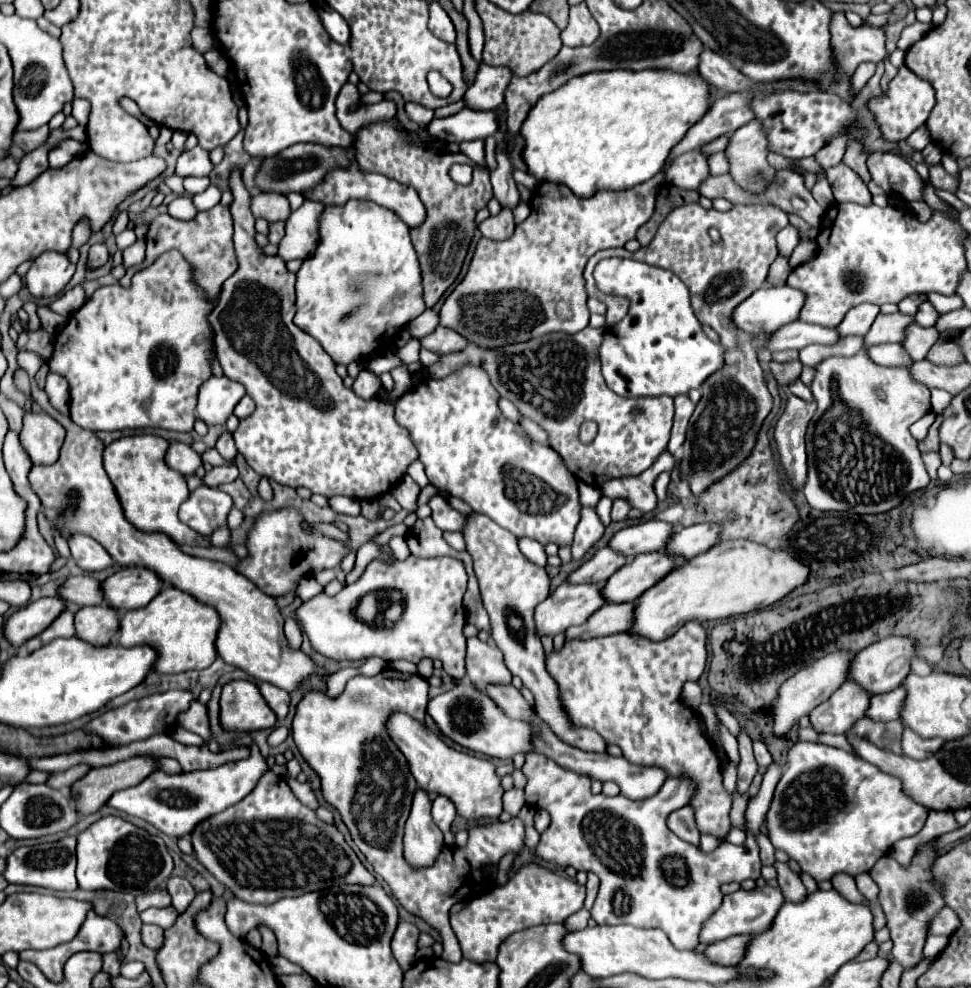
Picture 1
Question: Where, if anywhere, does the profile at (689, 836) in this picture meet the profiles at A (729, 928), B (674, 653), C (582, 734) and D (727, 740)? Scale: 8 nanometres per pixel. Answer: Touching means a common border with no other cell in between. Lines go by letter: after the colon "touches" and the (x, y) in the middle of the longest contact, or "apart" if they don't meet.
A: apart
B: touches (694, 819)
C: apart
D: apart

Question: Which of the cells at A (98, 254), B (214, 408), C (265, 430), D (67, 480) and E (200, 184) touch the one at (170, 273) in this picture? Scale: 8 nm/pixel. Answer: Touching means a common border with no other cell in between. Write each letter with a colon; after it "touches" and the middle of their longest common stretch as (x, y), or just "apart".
A: apart
B: touches (199, 394)
C: touches (212, 329)
D: touches (81, 425)
E: apart

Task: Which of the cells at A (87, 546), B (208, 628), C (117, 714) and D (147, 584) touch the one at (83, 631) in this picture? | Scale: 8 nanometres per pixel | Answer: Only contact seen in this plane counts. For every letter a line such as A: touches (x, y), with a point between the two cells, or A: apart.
A: apart
B: touches (119, 626)
C: apart
D: touches (112, 606)

